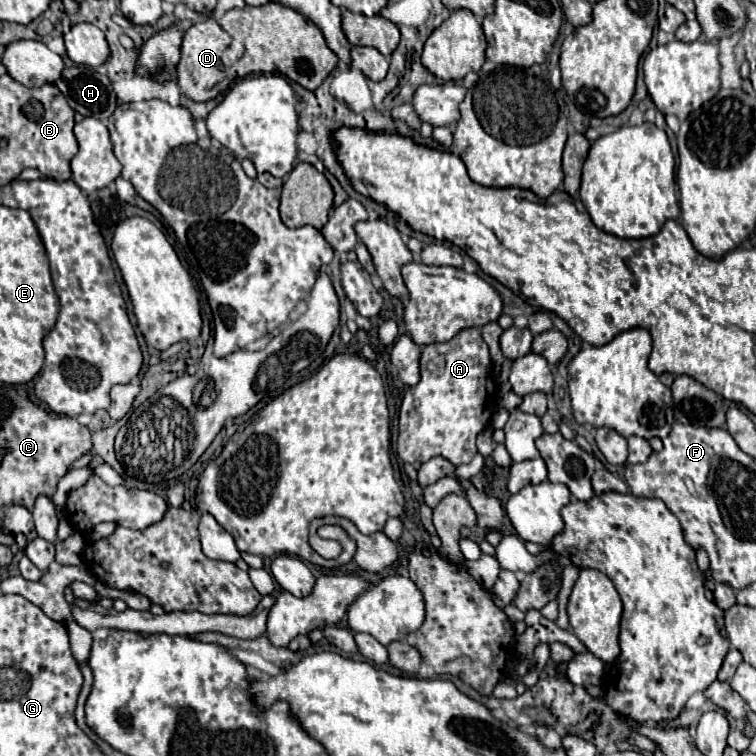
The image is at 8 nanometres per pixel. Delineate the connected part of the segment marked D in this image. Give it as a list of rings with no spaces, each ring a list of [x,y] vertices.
[[[267,2],[259,8],[233,8],[221,18],[193,24],[183,36],[177,82],[181,92],[195,102],[211,100],[235,78],[255,72],[279,74],[307,90],[315,90],[333,72],[337,62],[337,54],[327,46],[323,32],[309,18],[279,2]]]

